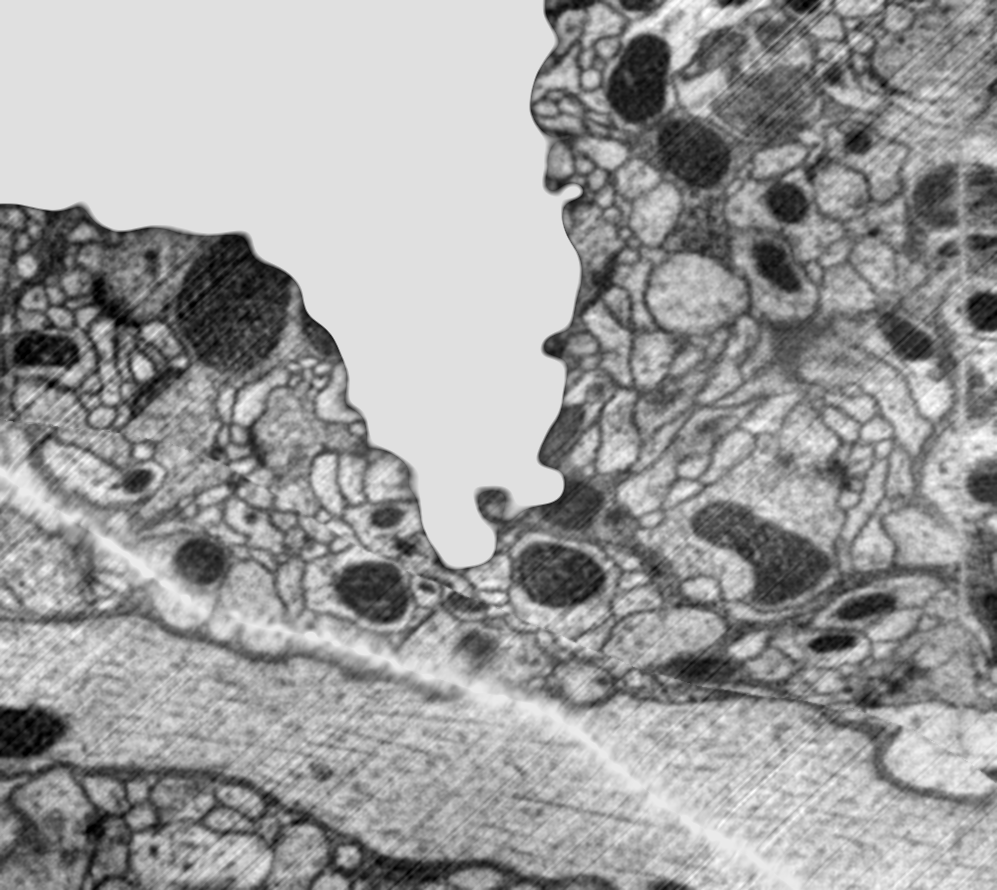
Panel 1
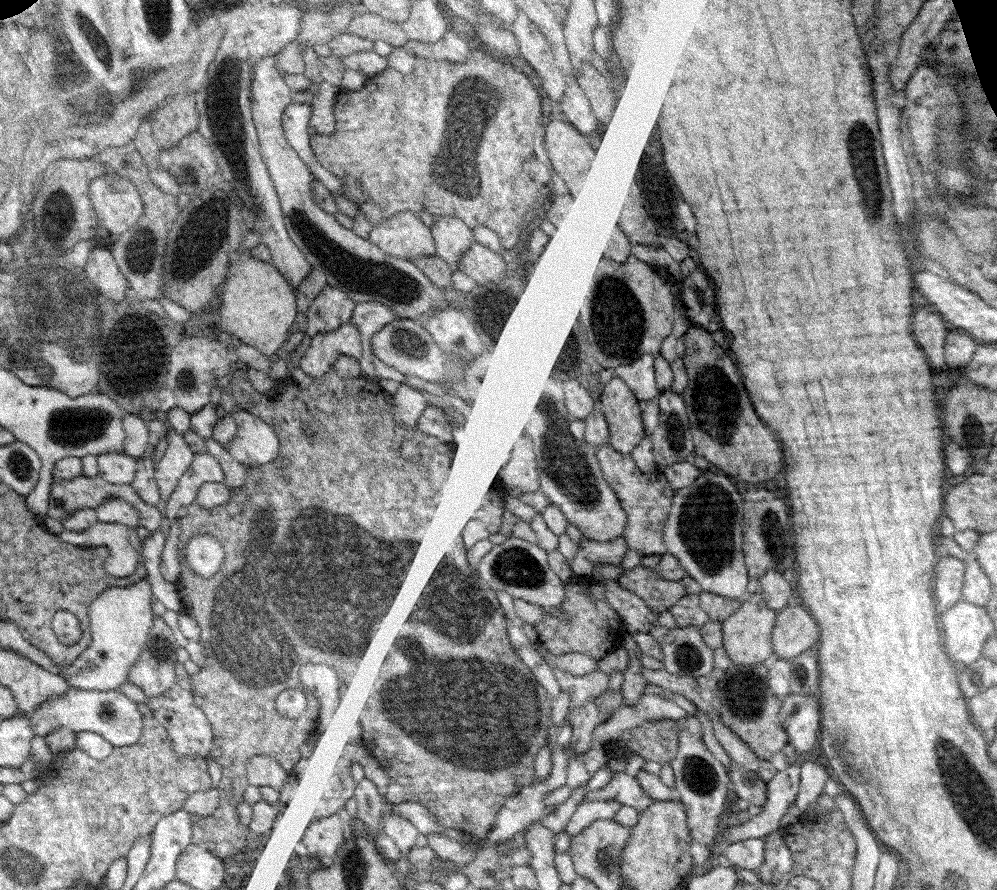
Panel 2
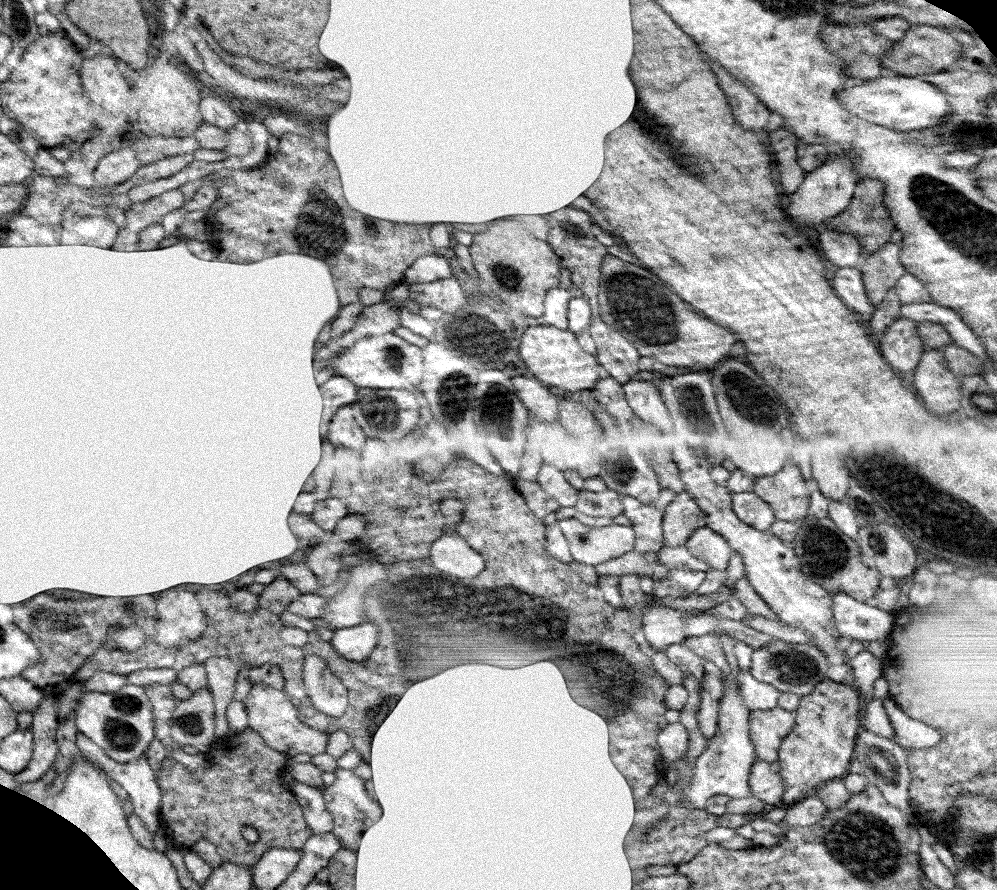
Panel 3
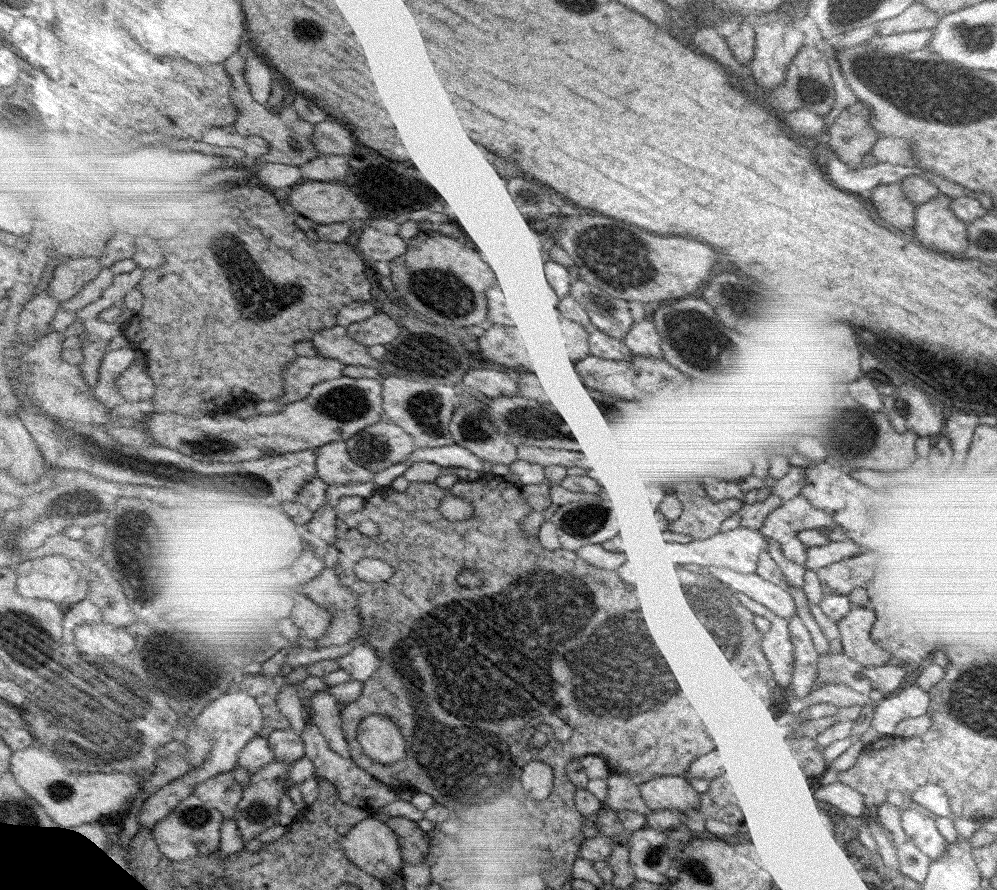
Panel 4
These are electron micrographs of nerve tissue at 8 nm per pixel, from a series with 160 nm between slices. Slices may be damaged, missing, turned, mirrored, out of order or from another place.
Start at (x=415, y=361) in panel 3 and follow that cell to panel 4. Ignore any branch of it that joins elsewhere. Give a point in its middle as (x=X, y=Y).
(x=333, y=410)

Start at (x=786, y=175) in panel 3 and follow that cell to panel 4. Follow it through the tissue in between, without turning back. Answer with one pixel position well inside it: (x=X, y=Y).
(x=708, y=40)

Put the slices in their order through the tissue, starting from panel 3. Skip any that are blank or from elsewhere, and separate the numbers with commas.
3, 4, 2, 1

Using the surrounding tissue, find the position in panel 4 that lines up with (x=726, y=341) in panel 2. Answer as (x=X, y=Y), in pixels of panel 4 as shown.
(x=575, y=203)

